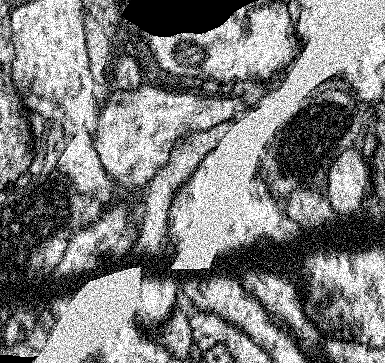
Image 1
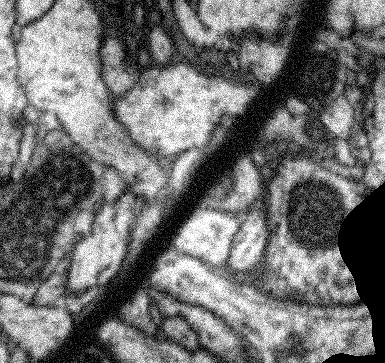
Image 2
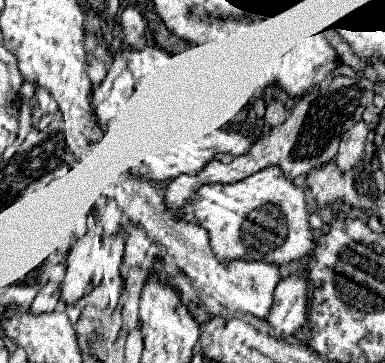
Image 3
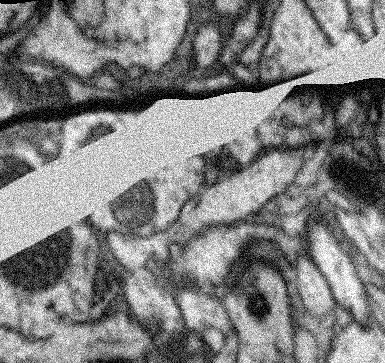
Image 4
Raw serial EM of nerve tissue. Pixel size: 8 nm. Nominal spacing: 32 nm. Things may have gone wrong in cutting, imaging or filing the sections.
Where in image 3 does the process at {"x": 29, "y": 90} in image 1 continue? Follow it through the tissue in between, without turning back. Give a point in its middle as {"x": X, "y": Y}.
{"x": 40, "y": 22}

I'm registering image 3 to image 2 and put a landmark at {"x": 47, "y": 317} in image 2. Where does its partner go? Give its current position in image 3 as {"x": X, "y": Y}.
{"x": 46, "y": 321}

